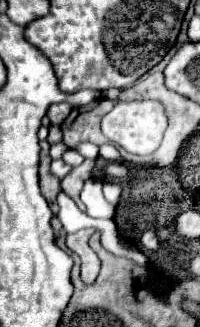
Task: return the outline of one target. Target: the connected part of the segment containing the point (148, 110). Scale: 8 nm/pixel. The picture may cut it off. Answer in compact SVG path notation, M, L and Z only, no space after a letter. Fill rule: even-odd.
M118 88L102 92L104 98L116 102L114 108L102 120L102 134L110 142L114 142L116 146L124 148L130 154L152 154L160 146L164 130L167 128L167 118L163 117L163 109L157 109L155 101L126 100L124 102L124 100L118 100L120 92L122 90L118 90Z

